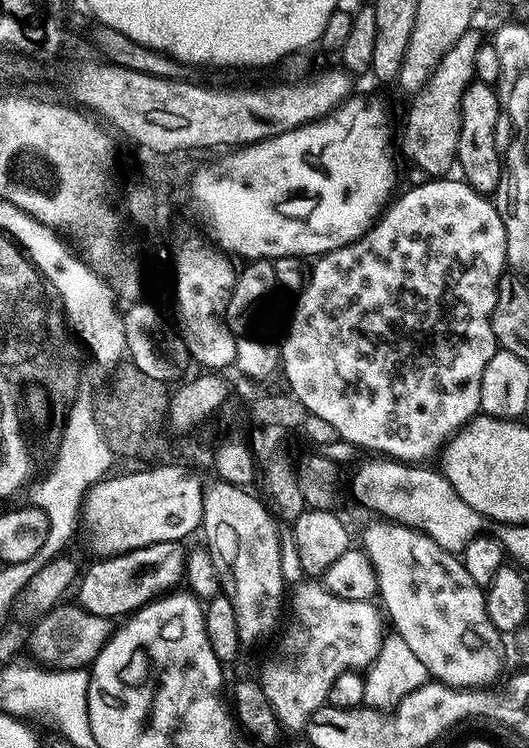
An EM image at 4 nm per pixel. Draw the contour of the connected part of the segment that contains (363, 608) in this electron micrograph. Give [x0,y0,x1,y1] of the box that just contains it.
[258,578,386,729]

